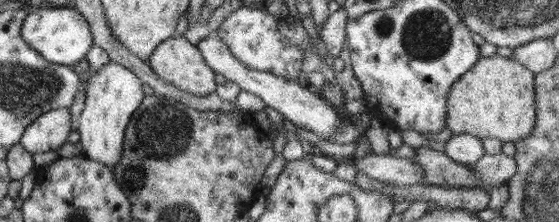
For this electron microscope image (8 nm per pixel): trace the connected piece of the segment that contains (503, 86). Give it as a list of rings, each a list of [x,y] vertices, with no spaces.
[[[494,55],[493,57],[481,57],[475,66],[469,70],[457,82],[453,82],[447,98],[447,128],[453,134],[472,134],[480,139],[497,138],[501,142],[517,142],[531,134],[537,115],[535,115],[535,73],[519,61],[511,57]]]

